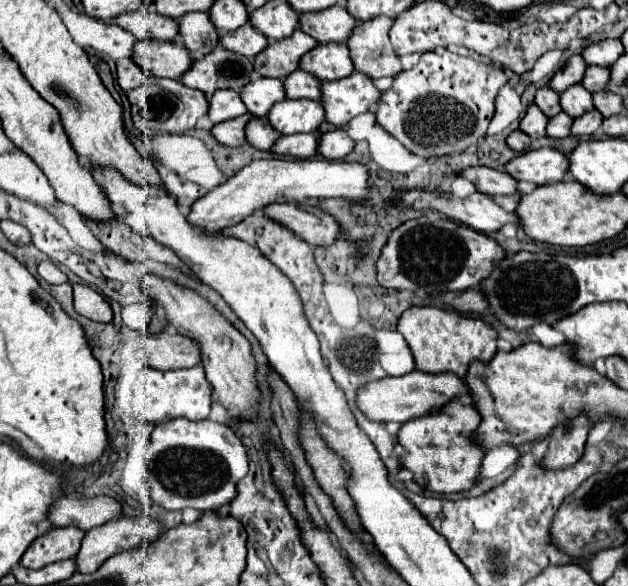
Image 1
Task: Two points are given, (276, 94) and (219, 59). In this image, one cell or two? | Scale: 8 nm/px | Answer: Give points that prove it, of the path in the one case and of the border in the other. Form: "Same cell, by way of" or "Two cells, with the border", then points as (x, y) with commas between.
Two cells, with the border (239, 91), (241, 91), (241, 89), (244, 86), (247, 86), (253, 80), (253, 77), (256, 76)

